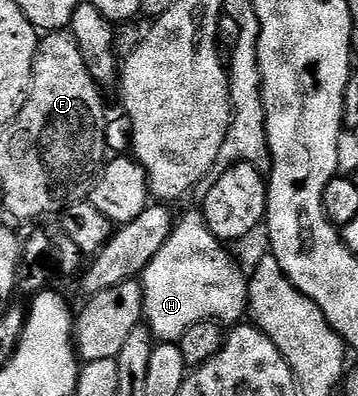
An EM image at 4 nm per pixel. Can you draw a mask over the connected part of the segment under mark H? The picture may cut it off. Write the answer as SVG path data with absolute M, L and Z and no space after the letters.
M200 211L189 212L185 218L176 223L172 235L169 236L167 242L163 244L163 250L159 250L159 254L155 254L155 258L151 258L151 262L146 266L144 272L141 273L139 279L141 281L141 289L143 290L143 302L145 303L145 314L143 317L144 323L147 325L154 337L161 342L179 342L187 330L196 323L203 323L207 321L218 321L225 326L233 326L238 322L246 319L249 310L249 281L246 273L241 273L239 265L233 261L233 256L228 252L226 245L215 238L215 234L211 234L211 230L207 226L204 215Z

